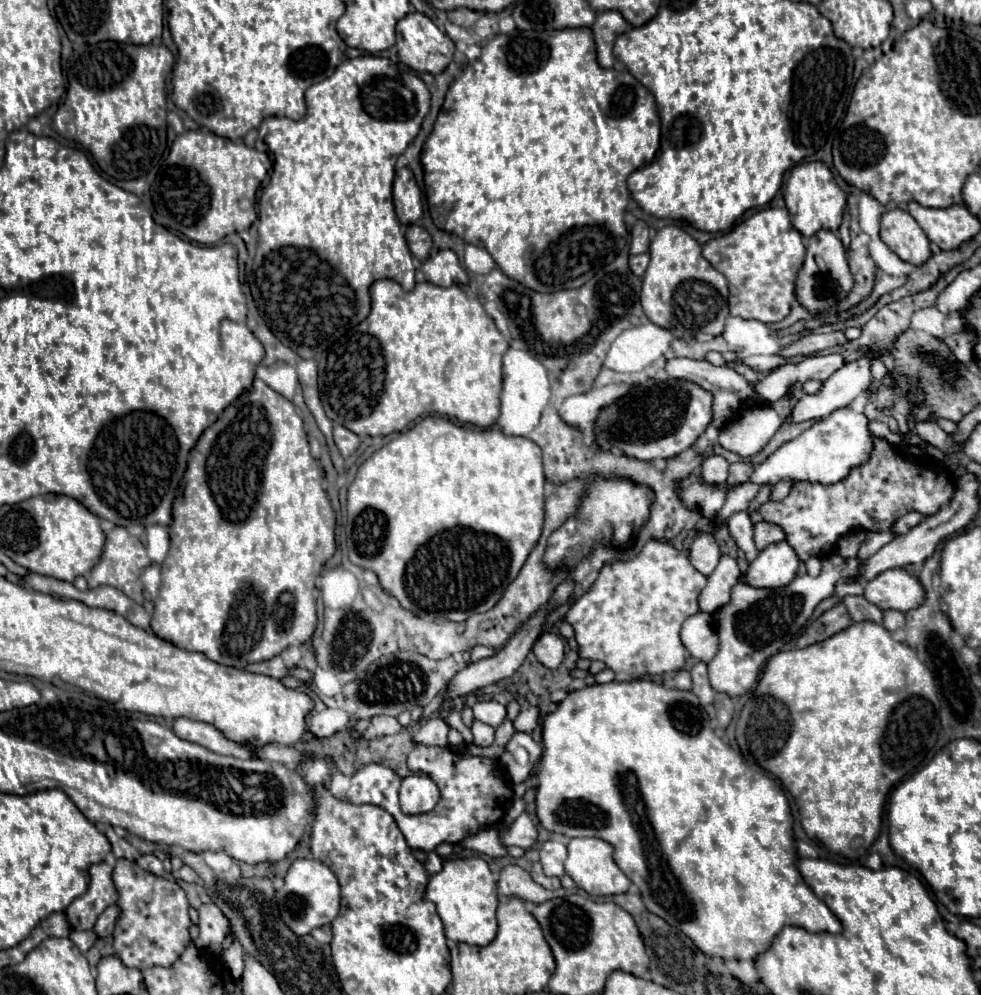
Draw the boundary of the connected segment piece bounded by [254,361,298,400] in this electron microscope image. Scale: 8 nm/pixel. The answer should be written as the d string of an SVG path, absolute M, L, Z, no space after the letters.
M261 361L254 378L264 380L272 390L280 392L280 394L286 396L288 400L292 400L294 388L296 388L296 384L298 384L296 370L294 370L290 364L280 364L280 366L276 366L276 368L268 368L268 366L264 366Z

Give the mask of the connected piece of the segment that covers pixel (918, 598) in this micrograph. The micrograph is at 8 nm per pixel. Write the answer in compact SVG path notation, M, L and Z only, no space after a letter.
M902 568L886 570L864 584L864 598L880 610L908 612L924 602L924 588Z

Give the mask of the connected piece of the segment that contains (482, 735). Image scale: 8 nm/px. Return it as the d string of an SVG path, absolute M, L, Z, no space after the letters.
M474 720L472 724L472 734L474 734L474 742L476 744L492 744L494 740L494 728L490 724L484 724L484 722L478 722Z

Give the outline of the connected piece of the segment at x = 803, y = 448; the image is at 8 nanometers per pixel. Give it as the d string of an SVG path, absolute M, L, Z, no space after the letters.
M842 408L832 412L828 418L814 422L798 438L794 438L792 442L786 442L774 454L770 454L762 464L756 466L752 480L760 486L776 484L788 478L834 484L844 476L848 476L850 468L868 460L870 450L872 450L872 434L868 432L866 416Z

